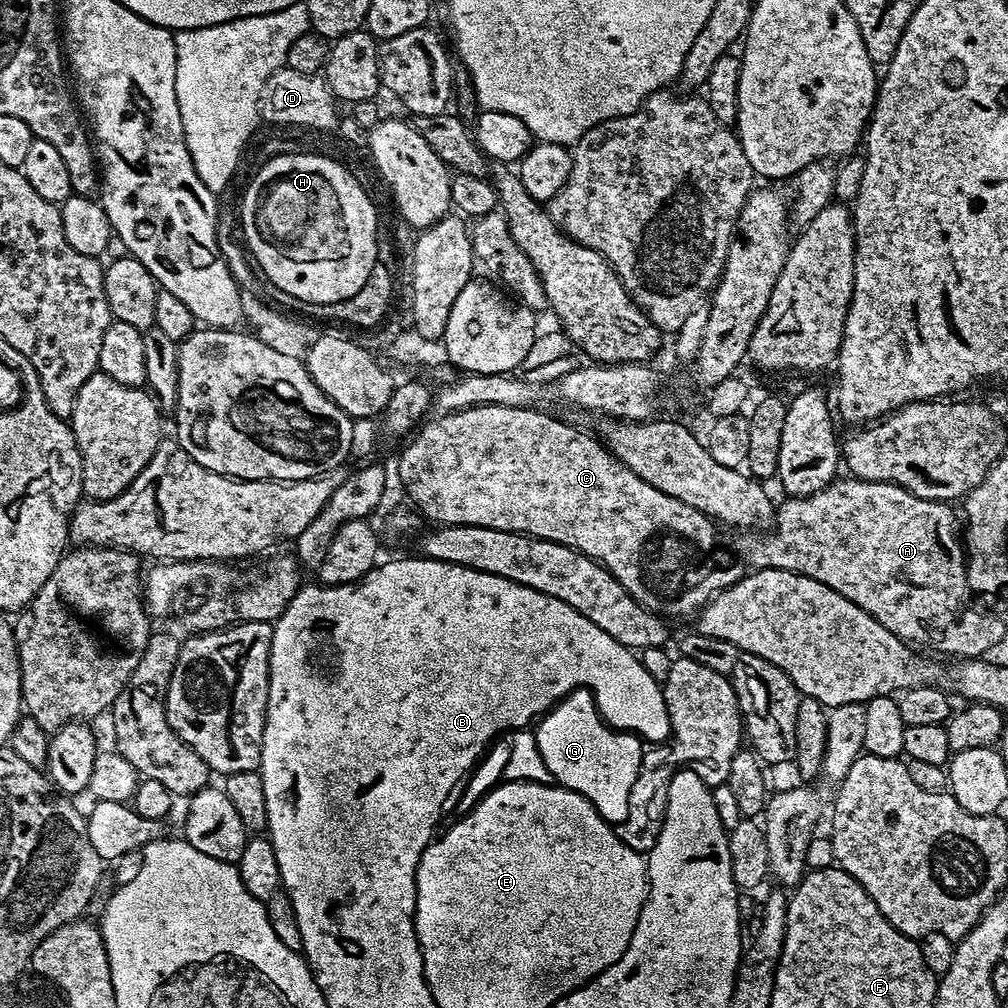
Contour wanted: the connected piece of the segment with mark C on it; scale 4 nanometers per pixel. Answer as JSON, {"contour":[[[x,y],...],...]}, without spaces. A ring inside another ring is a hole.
{"contour":[[[476,406],[461,412],[446,412],[437,415],[435,417],[437,420],[429,419],[408,440],[413,439],[405,446],[404,453],[400,456],[400,480],[404,483],[404,492],[417,504],[415,507],[422,513],[423,519],[425,521],[436,520],[432,522],[440,526],[469,524],[507,532],[521,532],[524,536],[537,536],[543,540],[570,546],[586,554],[591,560],[598,561],[606,570],[610,570],[610,574],[642,607],[649,608],[657,616],[665,618],[671,618],[671,616],[695,617],[700,609],[712,597],[717,596],[723,588],[728,588],[731,584],[737,584],[740,581],[742,568],[739,563],[738,565],[704,564],[704,559],[716,548],[717,525],[712,517],[694,510],[694,506],[686,506],[686,502],[678,502],[678,498],[670,498],[670,494],[662,494],[662,490],[654,490],[650,482],[642,482],[642,478],[638,478],[634,470],[630,470],[616,456],[613,456],[593,433],[592,437],[590,433],[583,432],[582,429],[575,428],[574,425],[567,424],[566,421],[559,420],[556,416],[547,416],[546,413],[540,411],[539,407]]]}

